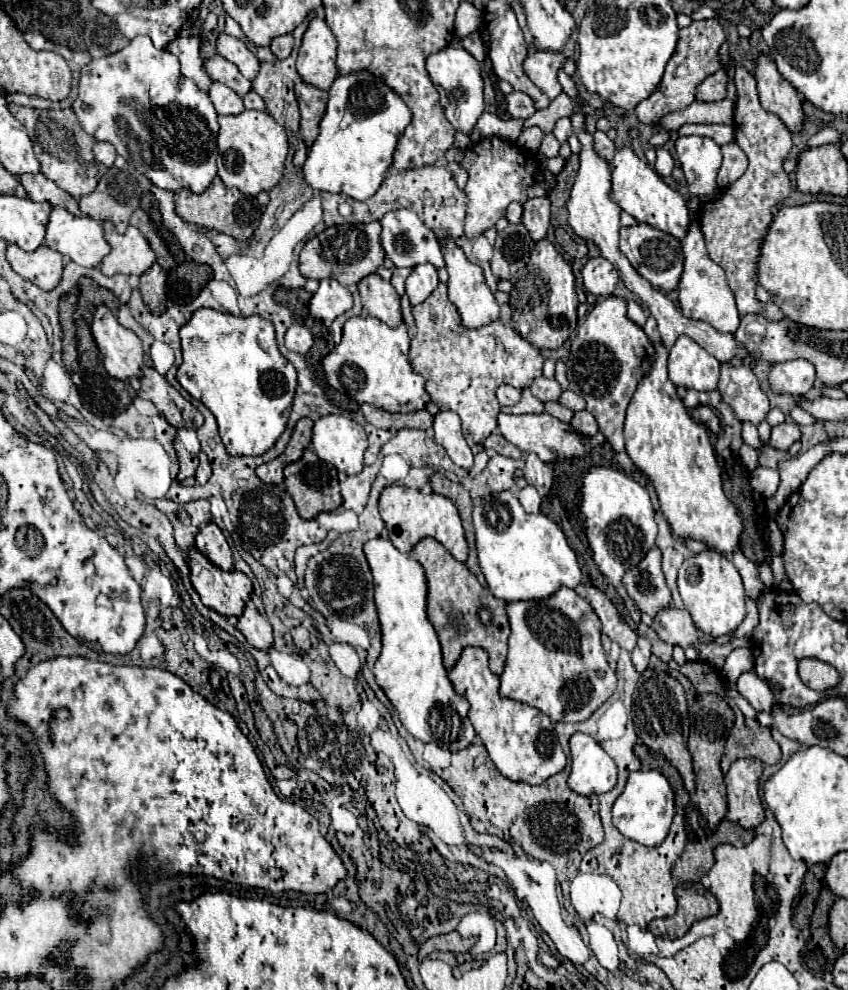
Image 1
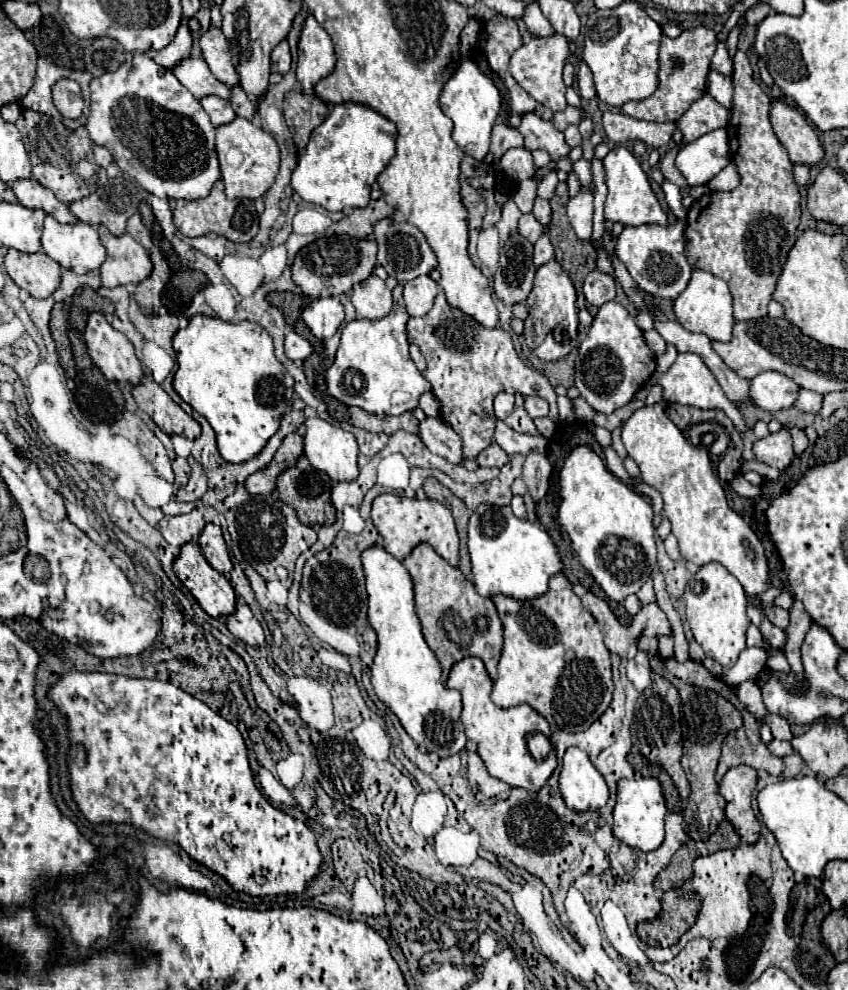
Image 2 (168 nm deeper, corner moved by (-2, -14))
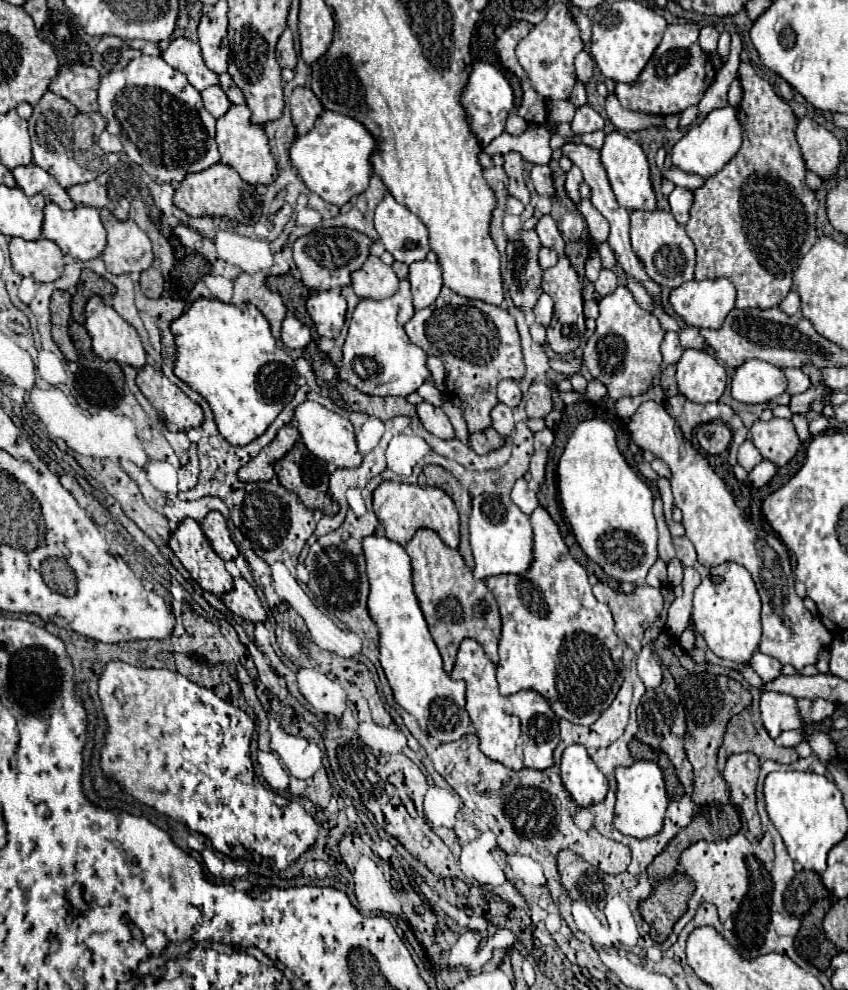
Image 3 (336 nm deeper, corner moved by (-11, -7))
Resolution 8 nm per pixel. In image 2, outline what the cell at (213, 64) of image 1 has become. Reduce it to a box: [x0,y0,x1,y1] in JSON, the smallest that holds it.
[171,57,229,99]

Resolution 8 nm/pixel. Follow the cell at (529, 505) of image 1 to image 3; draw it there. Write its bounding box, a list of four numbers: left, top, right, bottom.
[510,478,538,514]

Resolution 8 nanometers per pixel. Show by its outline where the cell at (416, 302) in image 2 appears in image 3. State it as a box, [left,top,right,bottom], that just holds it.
[408,260,442,308]

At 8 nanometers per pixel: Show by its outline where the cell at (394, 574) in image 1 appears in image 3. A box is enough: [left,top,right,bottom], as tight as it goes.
[364,536,470,742]

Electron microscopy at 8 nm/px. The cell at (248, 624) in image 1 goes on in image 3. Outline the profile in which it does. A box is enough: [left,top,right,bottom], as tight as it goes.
[222,578,266,624]

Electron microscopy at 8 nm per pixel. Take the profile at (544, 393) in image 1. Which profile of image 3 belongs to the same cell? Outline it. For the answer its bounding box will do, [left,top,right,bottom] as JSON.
[526,382,552,418]

